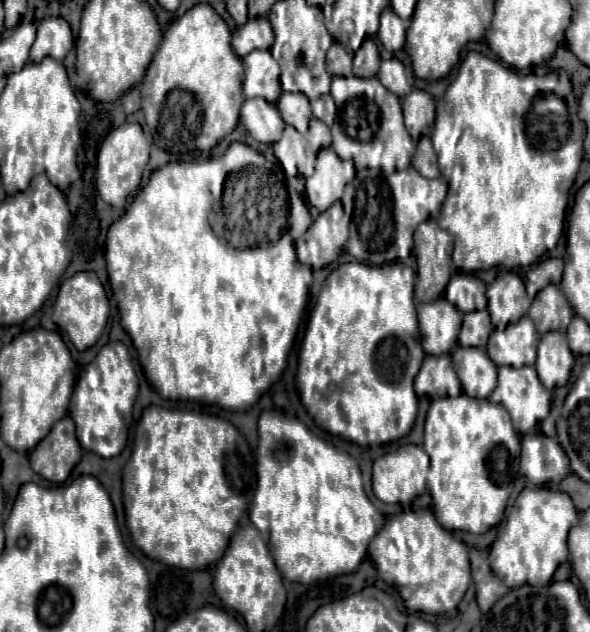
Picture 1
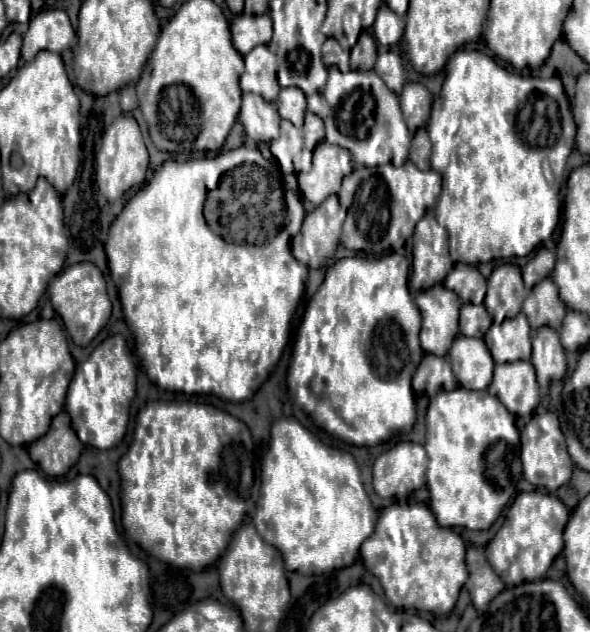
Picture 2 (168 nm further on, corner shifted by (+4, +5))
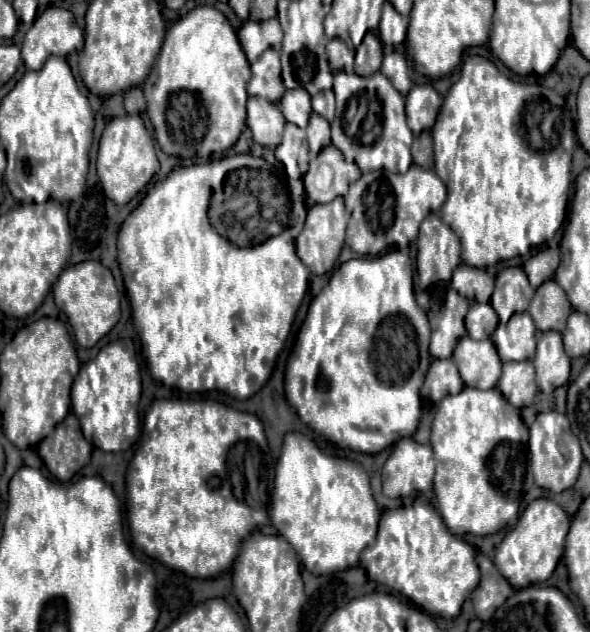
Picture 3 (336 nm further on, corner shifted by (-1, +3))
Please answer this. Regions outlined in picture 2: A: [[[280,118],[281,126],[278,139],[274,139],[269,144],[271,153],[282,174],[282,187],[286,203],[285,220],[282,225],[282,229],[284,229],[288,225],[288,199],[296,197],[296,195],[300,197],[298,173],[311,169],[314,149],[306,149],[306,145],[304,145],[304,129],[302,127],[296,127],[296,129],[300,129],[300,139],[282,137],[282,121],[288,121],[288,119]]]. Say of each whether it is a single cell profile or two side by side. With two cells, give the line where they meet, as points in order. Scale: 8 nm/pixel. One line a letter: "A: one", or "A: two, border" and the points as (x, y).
A: one

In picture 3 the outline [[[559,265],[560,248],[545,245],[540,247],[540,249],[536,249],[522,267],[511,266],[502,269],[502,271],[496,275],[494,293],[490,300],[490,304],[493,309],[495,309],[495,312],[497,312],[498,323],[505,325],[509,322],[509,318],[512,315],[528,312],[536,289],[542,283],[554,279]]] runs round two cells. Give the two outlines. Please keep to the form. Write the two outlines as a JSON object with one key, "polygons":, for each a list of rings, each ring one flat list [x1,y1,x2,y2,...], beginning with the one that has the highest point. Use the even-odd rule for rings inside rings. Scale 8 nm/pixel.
{"polygons":[[[543,246,536,249,522,266,531,287,536,290,542,283,554,279,560,265,560,248]],[[507,267,496,275,490,304,497,312,498,323,505,325,512,315,529,311,536,290,529,284,521,267]]]}

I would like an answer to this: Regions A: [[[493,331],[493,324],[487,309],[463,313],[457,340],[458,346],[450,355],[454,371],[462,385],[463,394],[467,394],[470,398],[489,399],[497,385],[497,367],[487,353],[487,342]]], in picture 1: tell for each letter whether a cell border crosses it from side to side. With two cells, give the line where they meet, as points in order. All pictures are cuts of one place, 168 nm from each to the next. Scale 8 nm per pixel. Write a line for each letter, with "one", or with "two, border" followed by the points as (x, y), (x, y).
A: two, border (458, 346), (475, 346), (486, 349)

